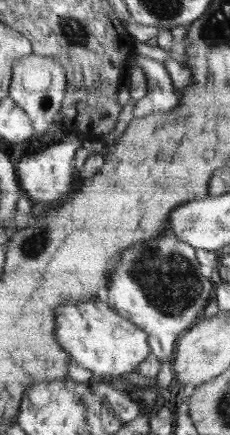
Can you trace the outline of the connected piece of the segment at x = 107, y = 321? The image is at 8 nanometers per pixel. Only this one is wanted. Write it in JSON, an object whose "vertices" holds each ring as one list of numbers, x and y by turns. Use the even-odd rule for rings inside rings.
{"vertices":[[97,298,85,302,74,302,59,308,57,324,59,324,57,336,63,348,77,364,92,371,96,379,122,380,125,374,138,372,141,364,152,353,148,334,133,322,123,319,123,316,120,316,109,304]]}

